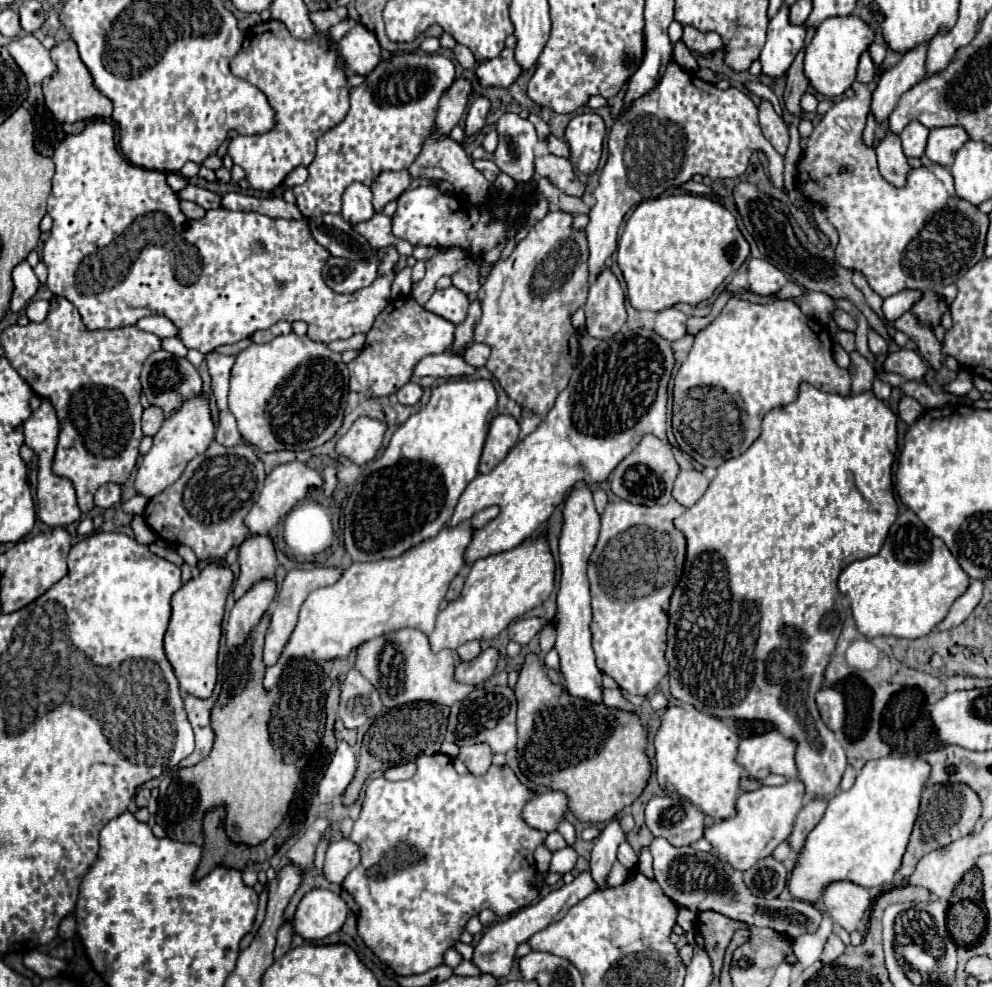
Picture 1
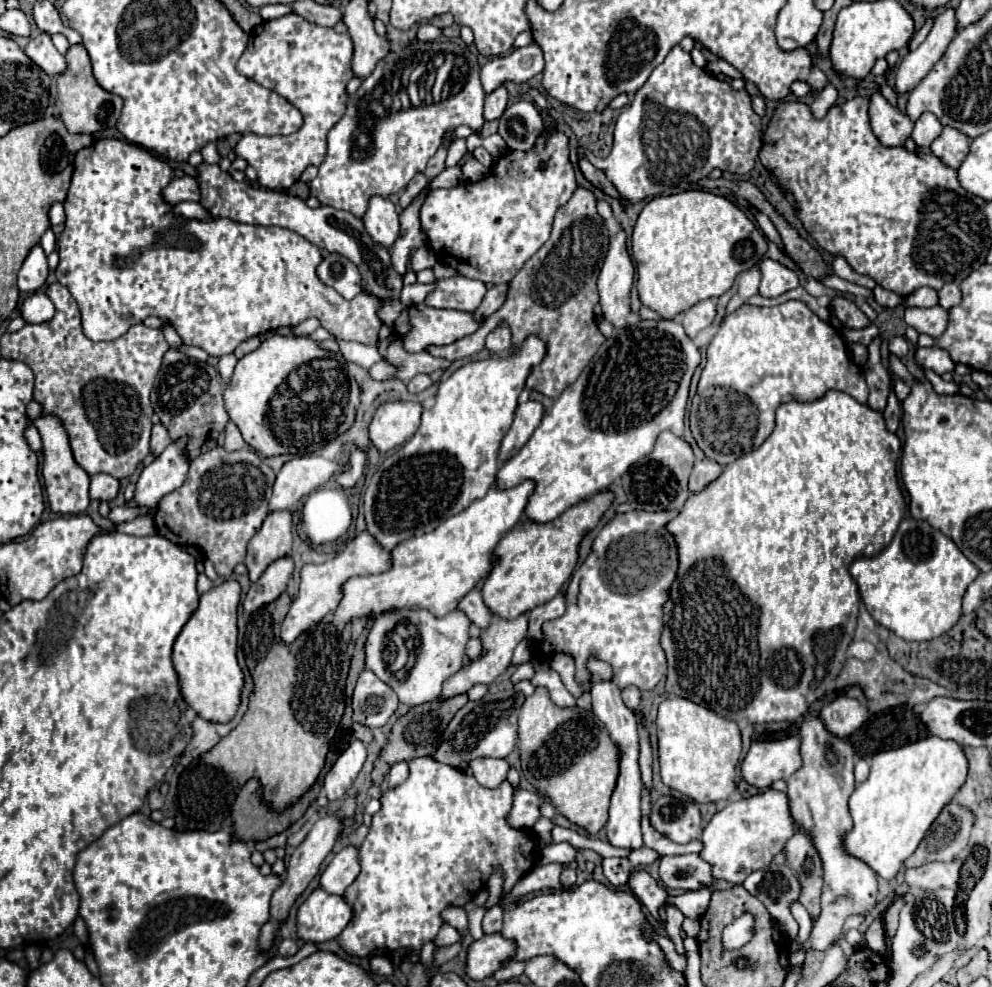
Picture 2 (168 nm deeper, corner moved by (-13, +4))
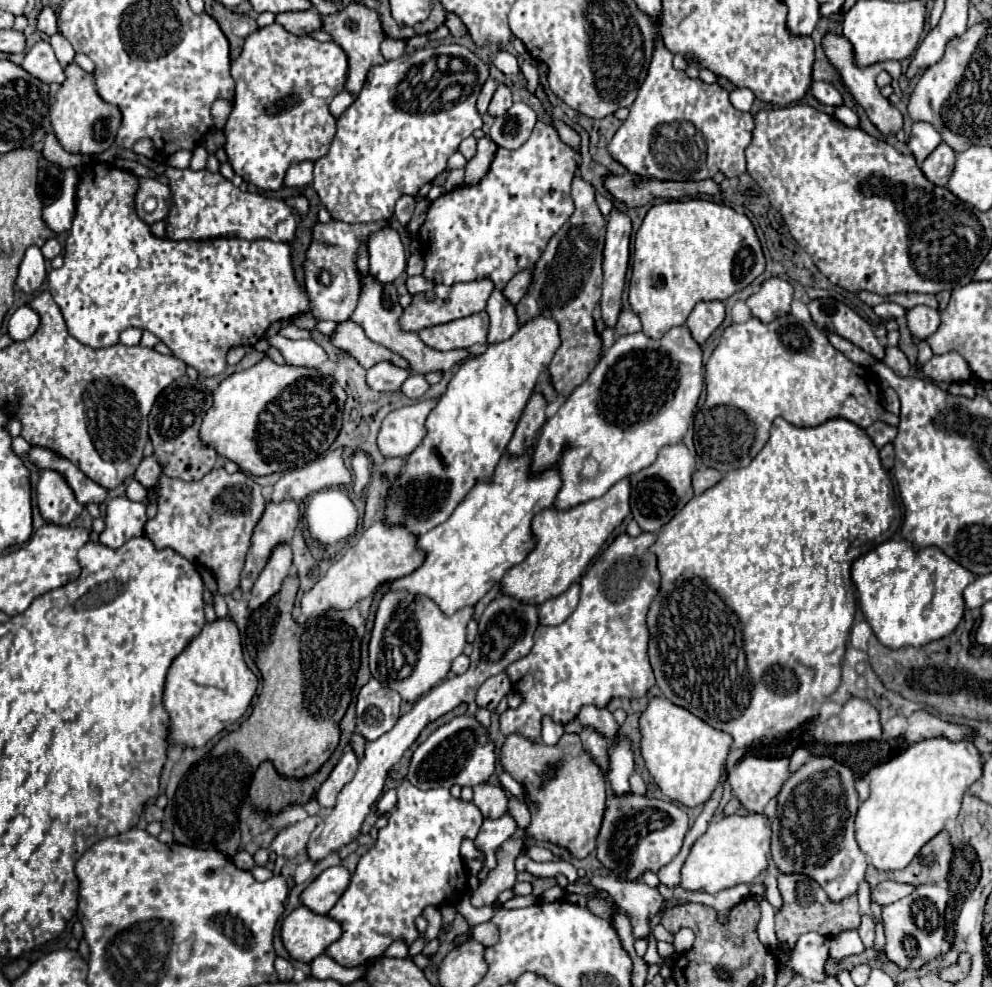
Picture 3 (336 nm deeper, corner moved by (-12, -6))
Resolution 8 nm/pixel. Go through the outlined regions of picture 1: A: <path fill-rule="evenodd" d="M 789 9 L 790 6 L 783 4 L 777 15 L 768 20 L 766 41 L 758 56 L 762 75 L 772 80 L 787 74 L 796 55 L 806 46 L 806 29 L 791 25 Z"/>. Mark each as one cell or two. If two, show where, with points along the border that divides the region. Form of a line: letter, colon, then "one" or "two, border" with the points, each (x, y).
A: one

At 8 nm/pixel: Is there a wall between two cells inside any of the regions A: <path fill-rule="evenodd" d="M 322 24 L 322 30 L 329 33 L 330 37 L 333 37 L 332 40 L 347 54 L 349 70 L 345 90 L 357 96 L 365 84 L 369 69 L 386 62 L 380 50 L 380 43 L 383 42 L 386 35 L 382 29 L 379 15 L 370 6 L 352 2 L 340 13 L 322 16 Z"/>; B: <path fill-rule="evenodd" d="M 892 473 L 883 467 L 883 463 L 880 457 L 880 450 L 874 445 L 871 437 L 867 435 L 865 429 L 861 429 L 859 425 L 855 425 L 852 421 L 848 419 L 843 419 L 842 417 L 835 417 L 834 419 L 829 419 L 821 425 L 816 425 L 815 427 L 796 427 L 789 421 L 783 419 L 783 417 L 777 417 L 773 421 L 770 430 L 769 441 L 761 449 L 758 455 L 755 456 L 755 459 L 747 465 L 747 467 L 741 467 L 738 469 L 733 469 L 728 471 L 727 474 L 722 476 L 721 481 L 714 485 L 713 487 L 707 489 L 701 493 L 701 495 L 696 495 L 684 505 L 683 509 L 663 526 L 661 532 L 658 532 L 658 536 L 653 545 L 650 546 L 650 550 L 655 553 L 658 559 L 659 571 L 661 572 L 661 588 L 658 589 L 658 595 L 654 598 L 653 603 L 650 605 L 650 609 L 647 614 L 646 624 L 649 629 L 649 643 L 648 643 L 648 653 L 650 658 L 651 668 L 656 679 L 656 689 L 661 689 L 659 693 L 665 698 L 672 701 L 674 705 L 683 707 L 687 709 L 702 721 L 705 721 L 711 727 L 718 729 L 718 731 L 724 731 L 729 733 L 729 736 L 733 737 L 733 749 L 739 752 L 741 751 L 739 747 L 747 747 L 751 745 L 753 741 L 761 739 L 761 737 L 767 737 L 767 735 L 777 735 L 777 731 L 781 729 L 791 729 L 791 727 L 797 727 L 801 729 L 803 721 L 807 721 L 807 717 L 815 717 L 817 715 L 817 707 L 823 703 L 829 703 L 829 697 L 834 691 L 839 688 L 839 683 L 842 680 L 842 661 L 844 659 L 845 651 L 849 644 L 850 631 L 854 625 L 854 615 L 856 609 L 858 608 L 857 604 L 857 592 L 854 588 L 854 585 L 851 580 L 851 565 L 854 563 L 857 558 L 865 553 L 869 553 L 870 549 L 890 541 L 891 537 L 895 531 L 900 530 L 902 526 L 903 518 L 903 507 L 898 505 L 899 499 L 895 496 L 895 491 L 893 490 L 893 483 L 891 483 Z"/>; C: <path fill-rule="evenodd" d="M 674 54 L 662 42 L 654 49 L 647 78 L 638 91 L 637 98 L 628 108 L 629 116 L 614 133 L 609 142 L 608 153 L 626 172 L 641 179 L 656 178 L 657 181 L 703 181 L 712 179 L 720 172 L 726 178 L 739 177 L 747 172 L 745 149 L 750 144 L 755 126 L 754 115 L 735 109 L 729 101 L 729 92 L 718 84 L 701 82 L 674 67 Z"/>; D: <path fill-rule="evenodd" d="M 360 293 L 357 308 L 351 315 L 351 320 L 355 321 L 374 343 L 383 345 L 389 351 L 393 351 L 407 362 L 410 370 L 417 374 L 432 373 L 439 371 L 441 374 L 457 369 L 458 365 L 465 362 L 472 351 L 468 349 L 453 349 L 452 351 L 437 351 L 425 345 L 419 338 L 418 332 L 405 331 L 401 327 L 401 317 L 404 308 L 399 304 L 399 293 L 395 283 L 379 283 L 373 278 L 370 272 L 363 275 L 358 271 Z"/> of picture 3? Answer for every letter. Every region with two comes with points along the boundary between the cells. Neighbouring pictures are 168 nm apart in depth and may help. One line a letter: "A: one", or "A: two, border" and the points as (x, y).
A: one
B: one
C: one
D: one

